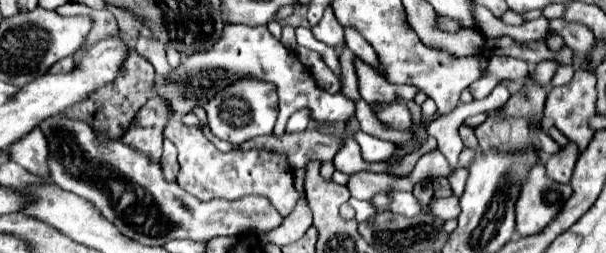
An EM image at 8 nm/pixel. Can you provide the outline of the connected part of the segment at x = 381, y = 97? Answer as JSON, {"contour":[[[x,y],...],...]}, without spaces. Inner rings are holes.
{"contour":[[[355,60],[355,64],[357,64],[357,78],[359,78],[359,92],[369,106],[391,104],[397,98],[413,100],[413,96],[417,94],[415,86],[393,86],[383,78],[383,74],[371,70],[371,66],[367,66],[365,62]]]}

